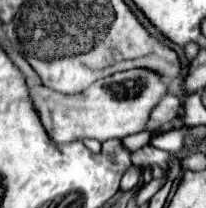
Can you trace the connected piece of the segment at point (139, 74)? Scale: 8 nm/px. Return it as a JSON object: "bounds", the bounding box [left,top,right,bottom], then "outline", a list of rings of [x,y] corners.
{"bounds":[30,69,166,145],"outline":[[[130,69],[114,73],[106,79],[94,81],[86,91],[76,95],[56,93],[40,83],[30,85],[30,99],[38,111],[38,117],[42,119],[48,137],[58,145],[86,137],[108,141],[140,133],[144,131],[152,107],[164,95],[166,95],[166,83],[154,71],[146,69]]]}

